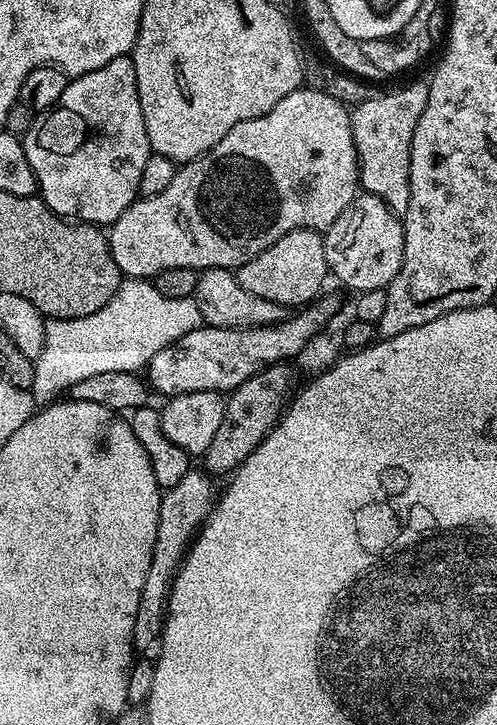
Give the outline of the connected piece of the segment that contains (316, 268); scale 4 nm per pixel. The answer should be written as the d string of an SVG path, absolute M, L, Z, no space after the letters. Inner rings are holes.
M299 228L274 242L262 254L247 260L235 269L236 281L242 290L250 290L258 298L266 298L269 302L278 302L289 310L307 306L321 295L320 287L324 279L329 279L324 237L317 229Z

